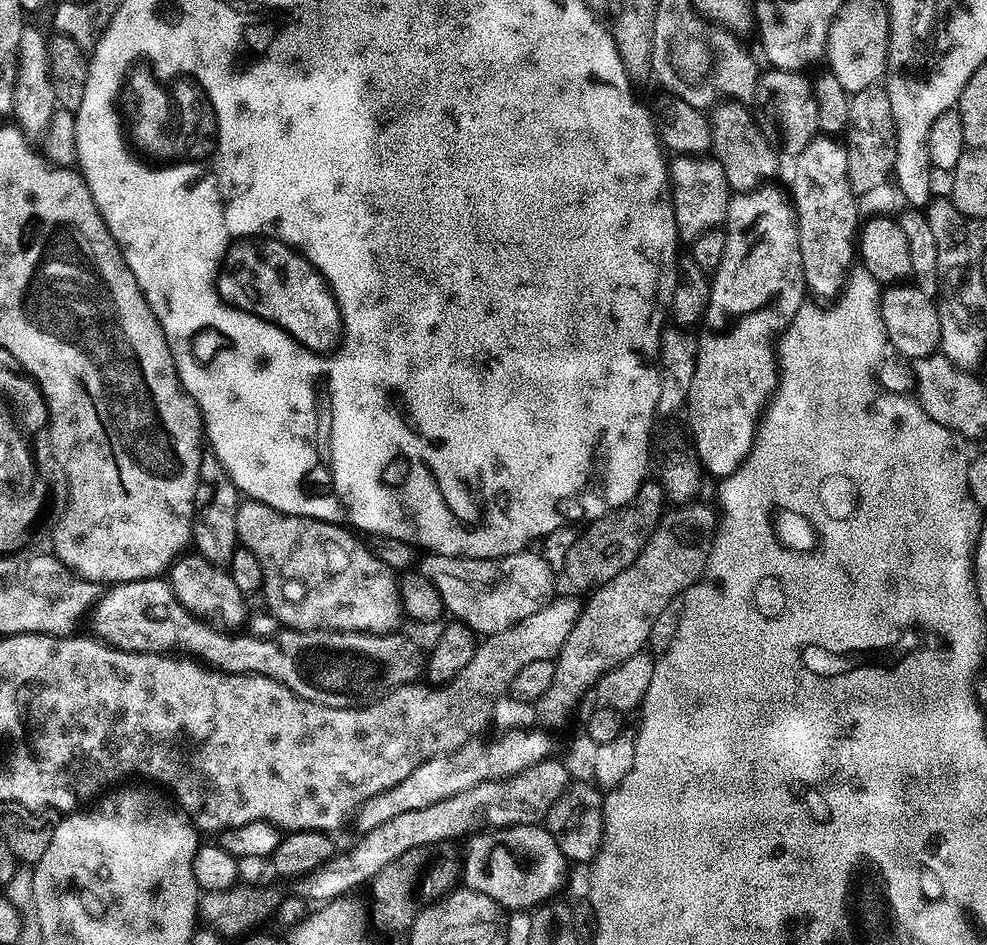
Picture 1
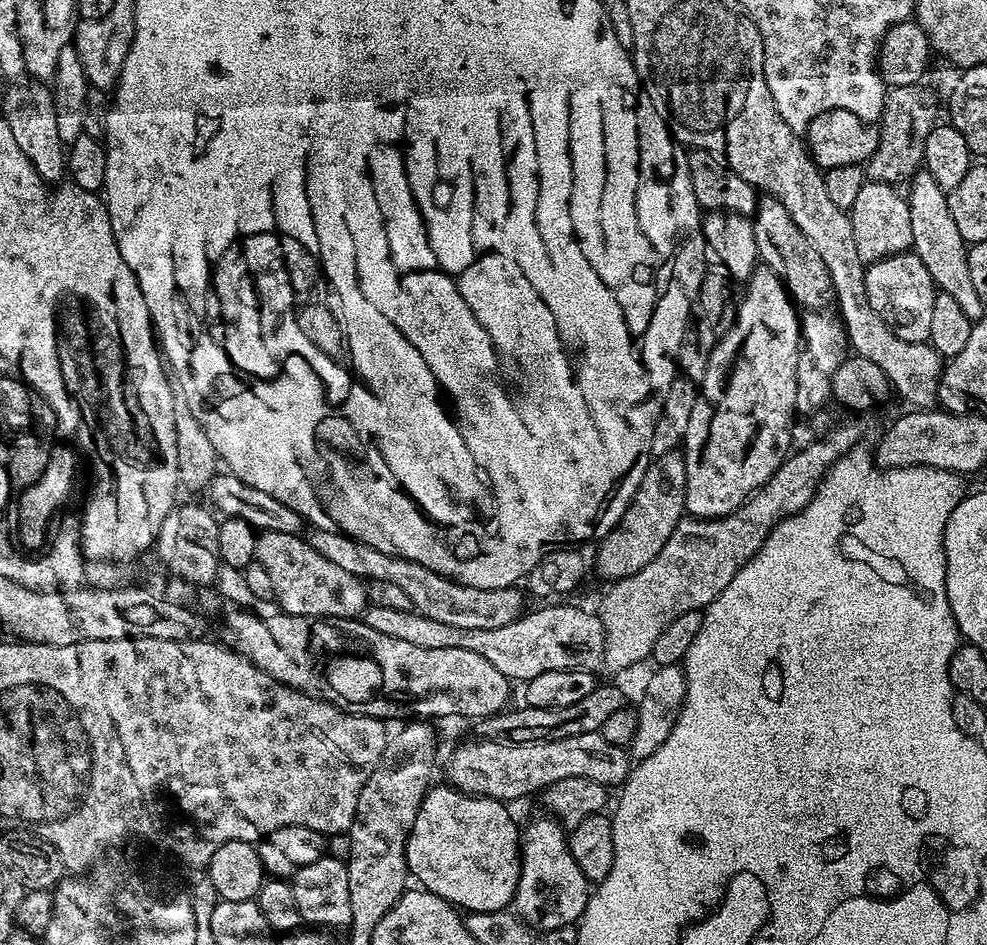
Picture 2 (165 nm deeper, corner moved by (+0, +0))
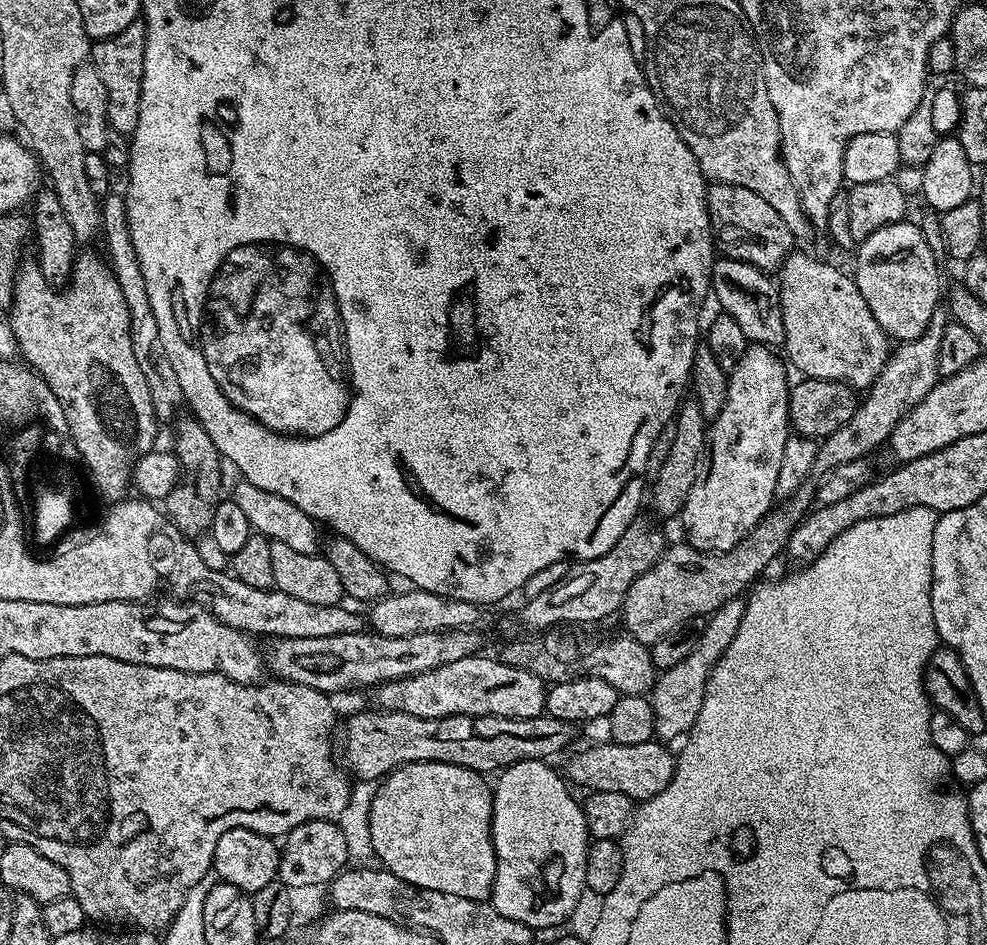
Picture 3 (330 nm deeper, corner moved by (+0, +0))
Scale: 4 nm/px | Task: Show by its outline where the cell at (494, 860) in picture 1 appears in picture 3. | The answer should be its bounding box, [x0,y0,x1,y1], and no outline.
[368,762,496,901]

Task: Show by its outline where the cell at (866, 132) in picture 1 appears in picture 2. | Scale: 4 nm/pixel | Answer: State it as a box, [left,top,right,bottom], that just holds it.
[866,84,937,186]

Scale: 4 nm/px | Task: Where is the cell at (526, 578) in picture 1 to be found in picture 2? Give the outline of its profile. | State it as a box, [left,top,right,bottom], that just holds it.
[306,528,526,630]

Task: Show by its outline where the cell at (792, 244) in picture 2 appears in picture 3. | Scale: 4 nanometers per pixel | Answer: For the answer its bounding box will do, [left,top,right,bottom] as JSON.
[778,250,890,390]

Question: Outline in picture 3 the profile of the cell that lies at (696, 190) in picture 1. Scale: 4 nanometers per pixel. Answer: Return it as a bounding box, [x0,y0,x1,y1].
[710,258,784,346]

